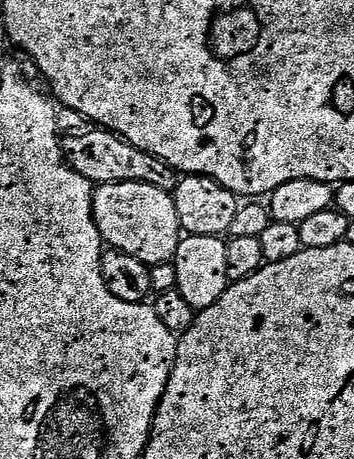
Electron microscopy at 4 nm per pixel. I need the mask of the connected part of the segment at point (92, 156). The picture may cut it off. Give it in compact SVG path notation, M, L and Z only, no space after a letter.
M90 130L79 136L65 137L64 159L75 172L97 186L99 184L123 184L124 182L140 182L141 184L157 184L166 186L171 183L171 173L165 164L152 156L145 156L126 140L121 140L113 132Z

